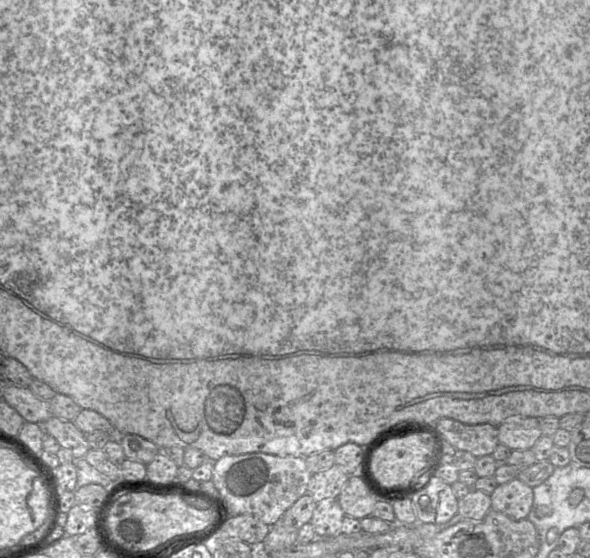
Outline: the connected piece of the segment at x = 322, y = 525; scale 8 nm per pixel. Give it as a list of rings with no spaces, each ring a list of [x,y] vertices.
[[[325,499],[316,504],[309,523],[317,538],[336,536],[341,528],[344,513],[336,499]]]

